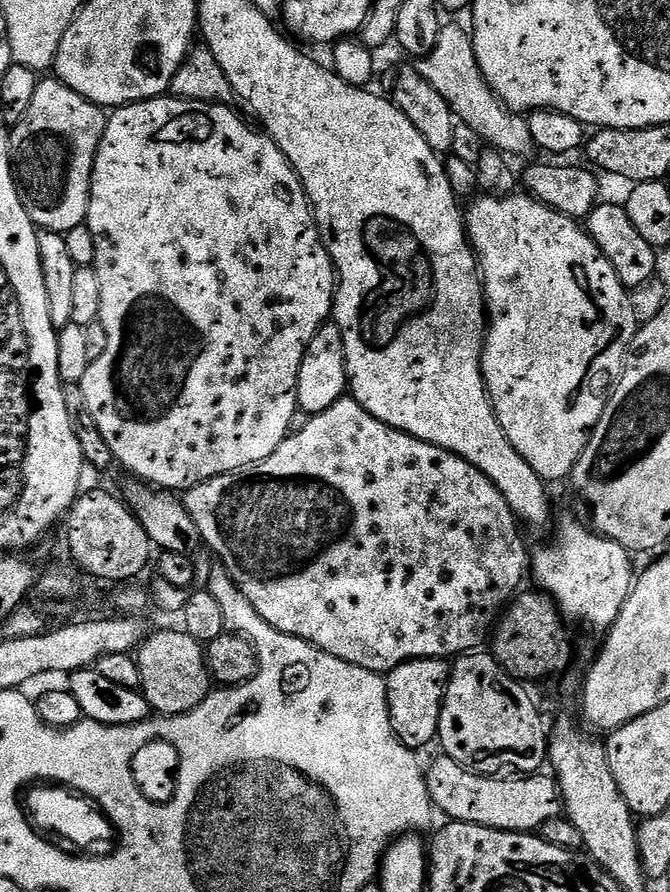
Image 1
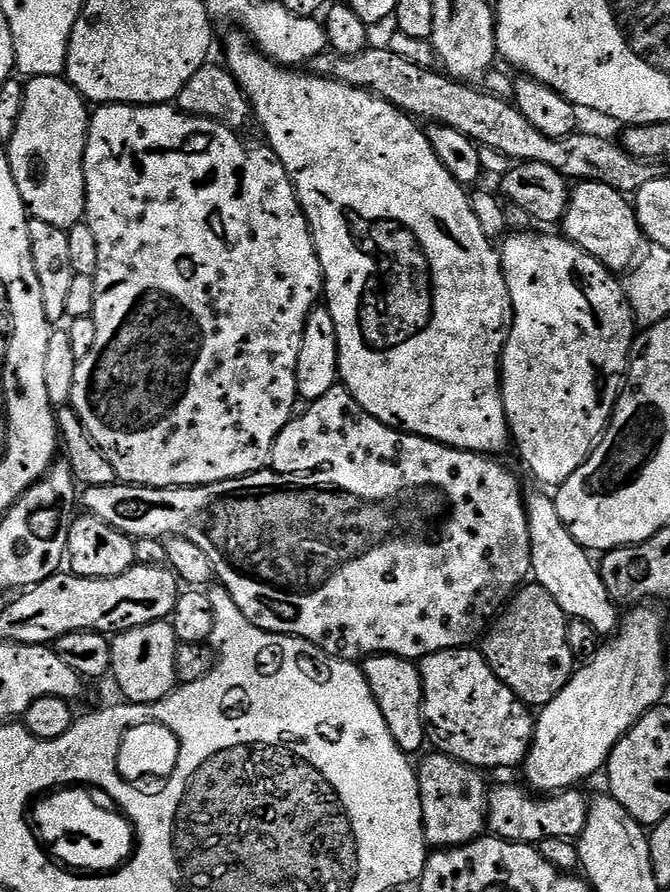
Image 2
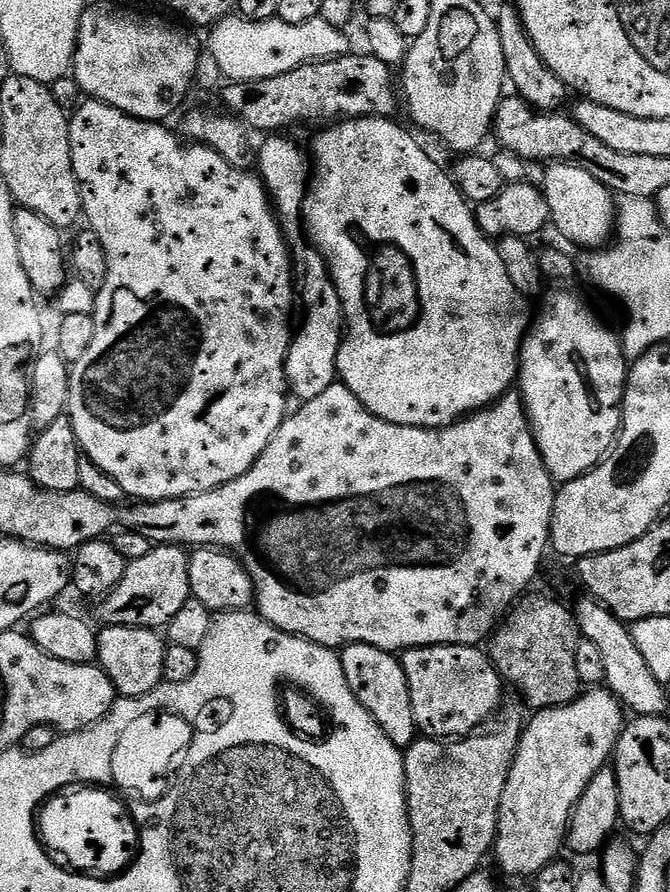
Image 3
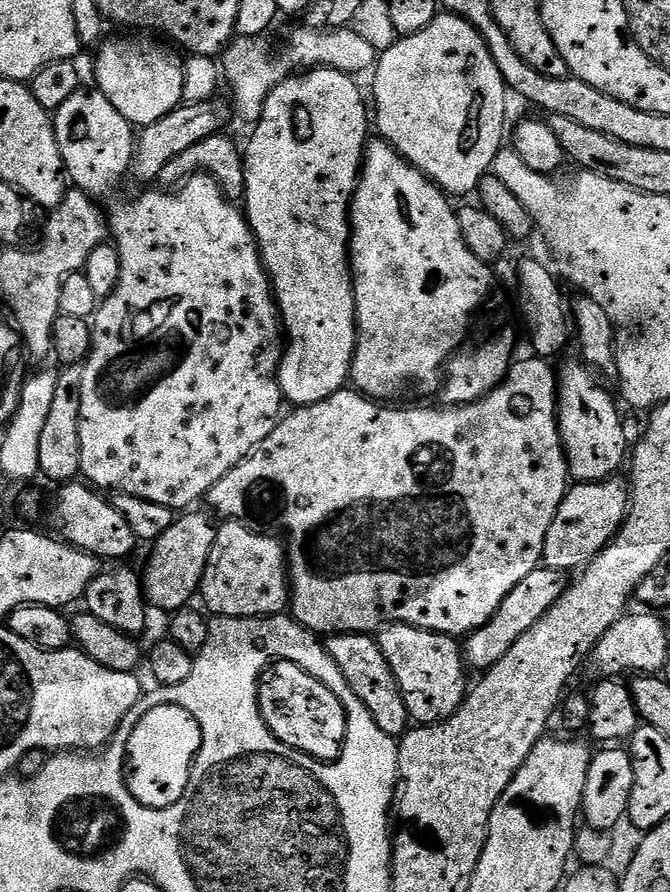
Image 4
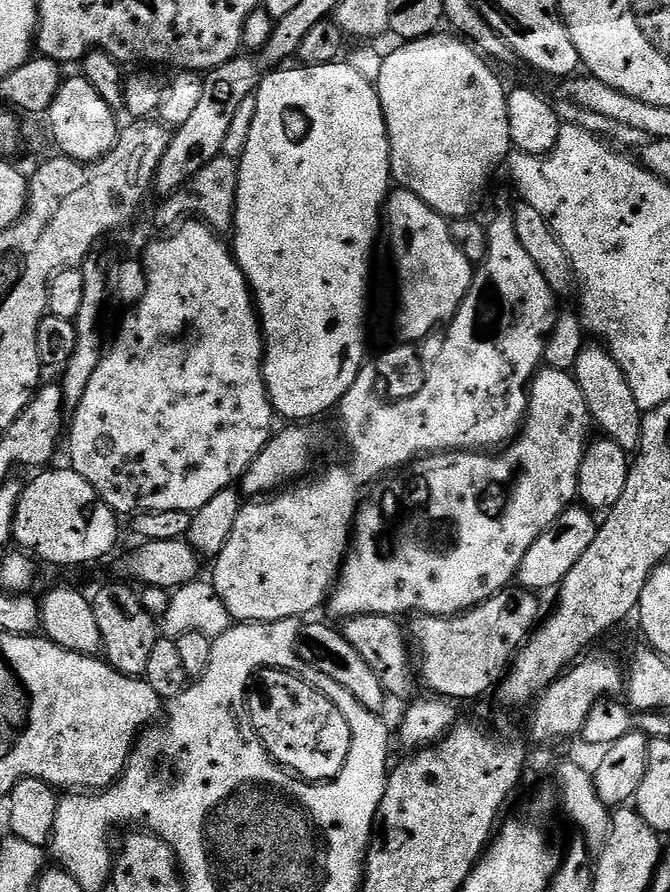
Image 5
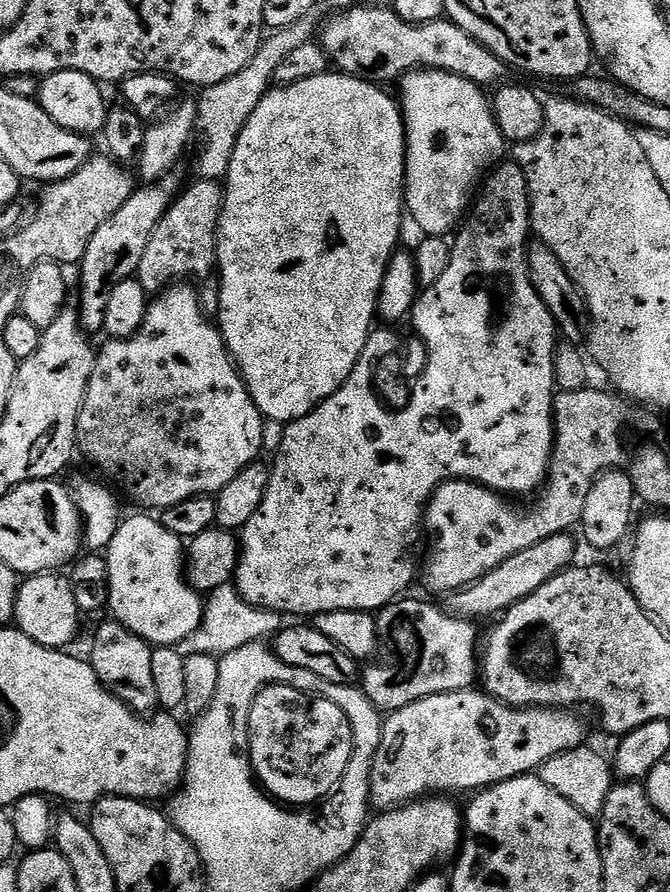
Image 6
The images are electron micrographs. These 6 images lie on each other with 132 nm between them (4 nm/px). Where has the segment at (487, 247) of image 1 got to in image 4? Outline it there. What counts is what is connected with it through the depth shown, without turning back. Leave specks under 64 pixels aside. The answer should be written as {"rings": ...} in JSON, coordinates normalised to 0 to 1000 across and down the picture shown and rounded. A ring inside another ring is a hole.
{"rings":[[[858,407],[837,411],[833,417],[836,490],[848,511],[849,535],[867,543],[894,543],[897,538],[915,537],[930,520],[933,524],[940,511],[940,493],[937,498],[916,444],[913,450],[912,442],[894,430],[891,418],[876,408]]]}

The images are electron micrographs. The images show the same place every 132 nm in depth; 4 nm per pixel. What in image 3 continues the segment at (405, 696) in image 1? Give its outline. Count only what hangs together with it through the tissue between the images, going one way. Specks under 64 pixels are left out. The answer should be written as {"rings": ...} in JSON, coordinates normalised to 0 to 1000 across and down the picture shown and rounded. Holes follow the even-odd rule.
{"rings":[[[516,722],[506,732],[516,762],[528,781],[551,797],[552,805],[588,832],[588,836],[606,841],[624,827],[618,809],[618,791],[612,791],[612,765],[606,765],[606,751],[597,735],[551,722]]]}

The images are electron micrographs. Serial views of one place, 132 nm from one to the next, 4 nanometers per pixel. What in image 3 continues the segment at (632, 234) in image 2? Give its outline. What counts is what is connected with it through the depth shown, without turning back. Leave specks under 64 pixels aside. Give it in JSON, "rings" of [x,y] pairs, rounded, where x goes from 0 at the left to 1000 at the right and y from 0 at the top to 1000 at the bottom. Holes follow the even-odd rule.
{"rings":[[[824,182],[812,193],[809,214],[821,231],[821,251],[854,274],[876,280],[894,280],[915,268],[922,241],[922,224],[887,195],[855,184]]]}

